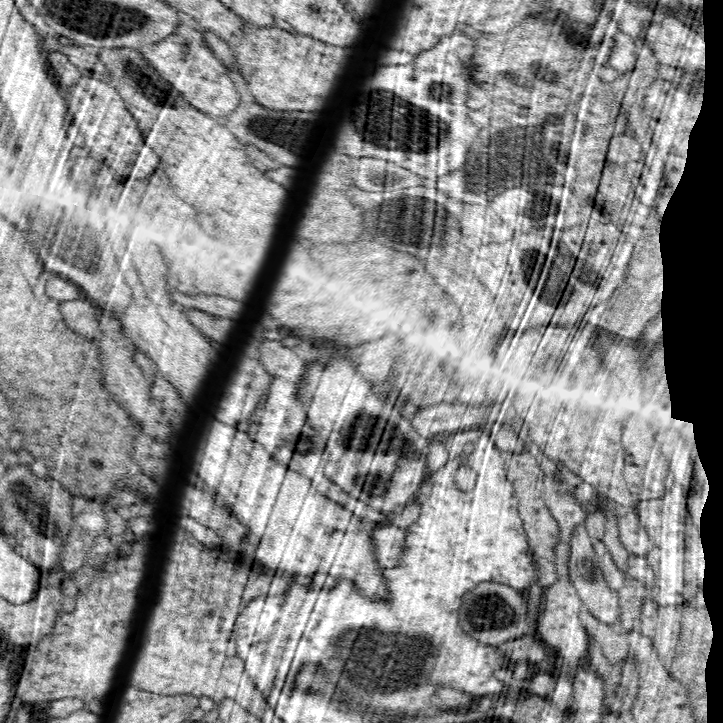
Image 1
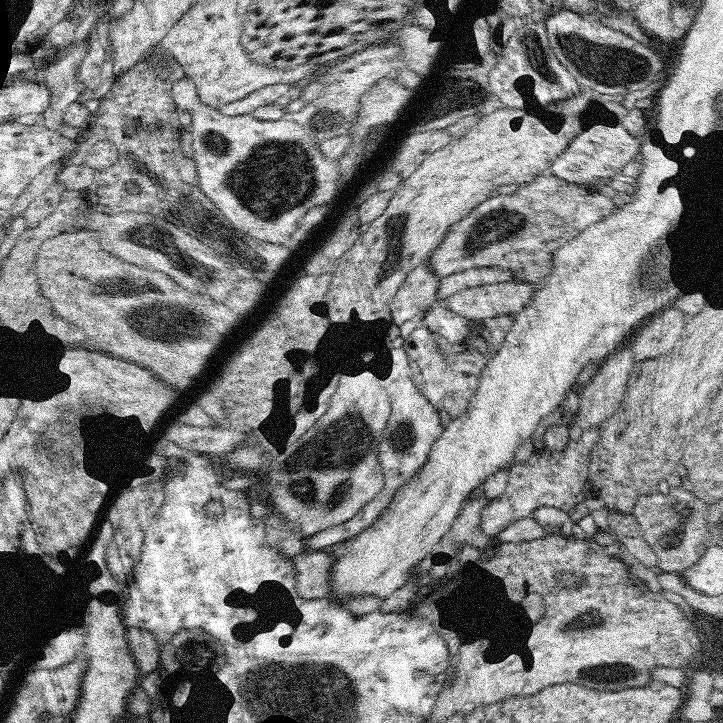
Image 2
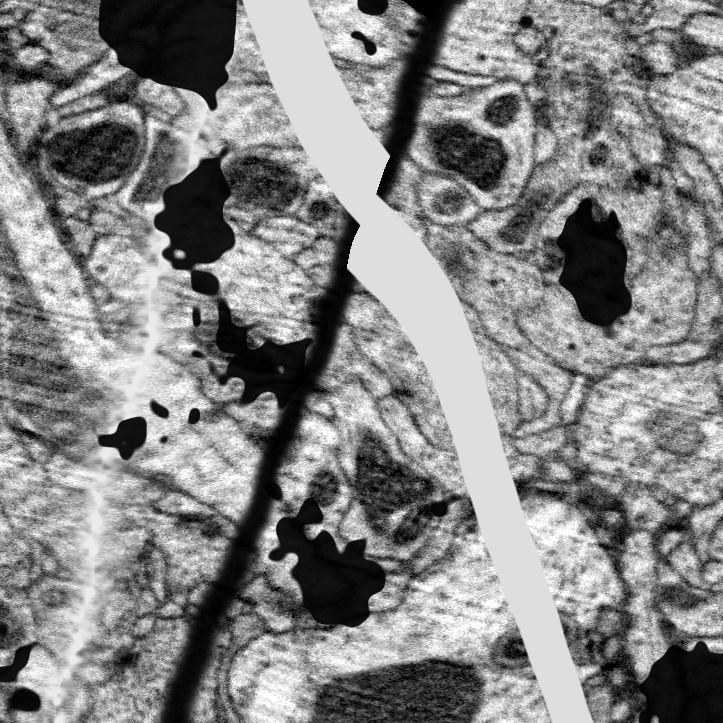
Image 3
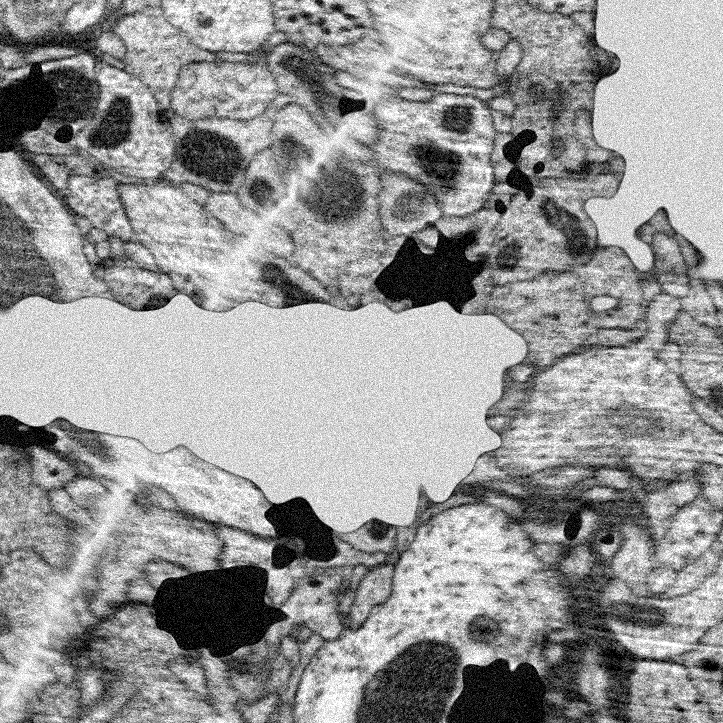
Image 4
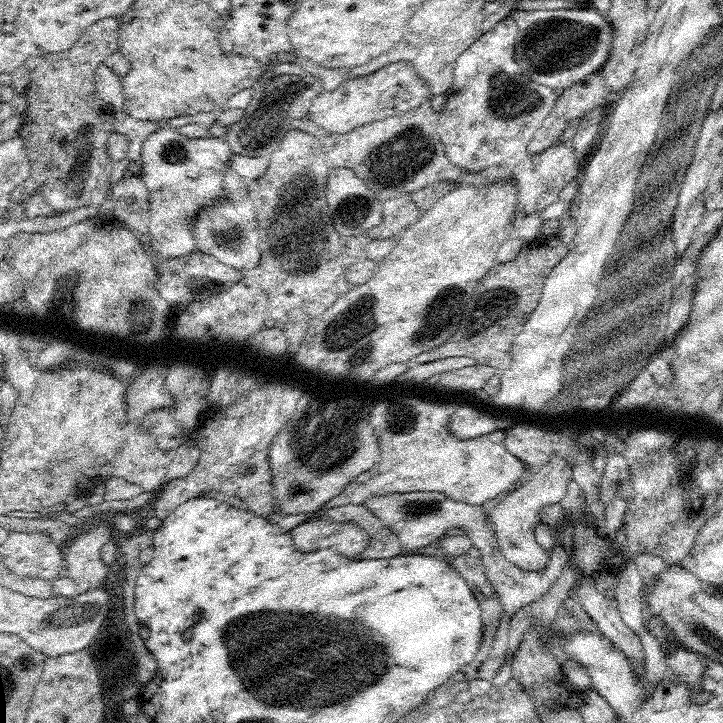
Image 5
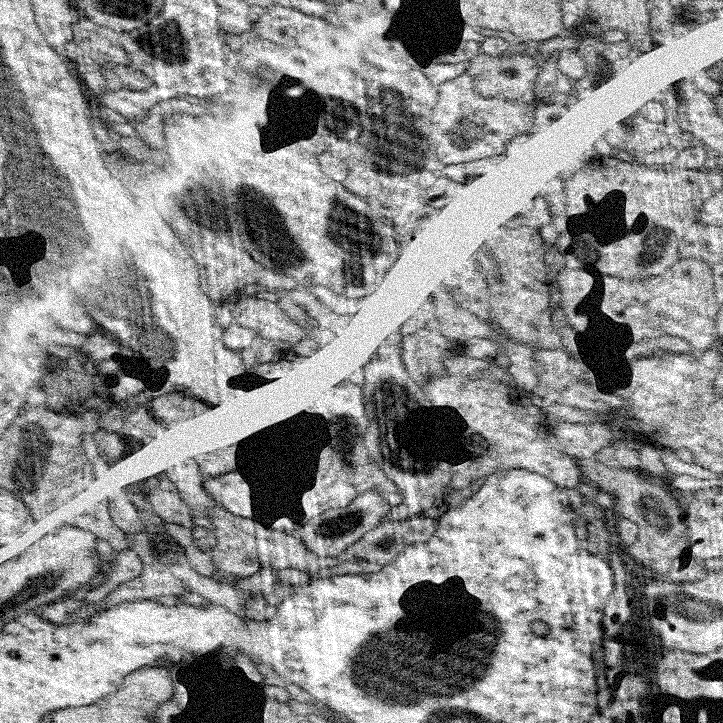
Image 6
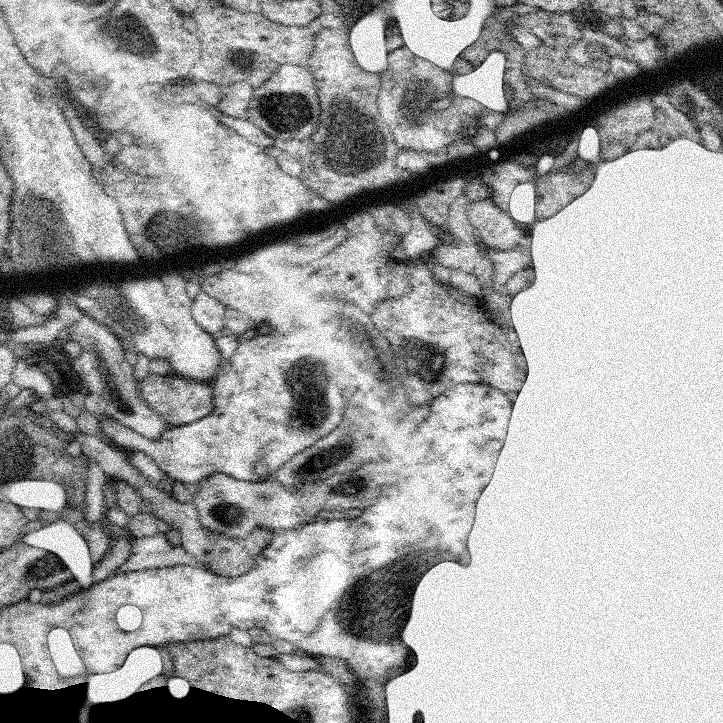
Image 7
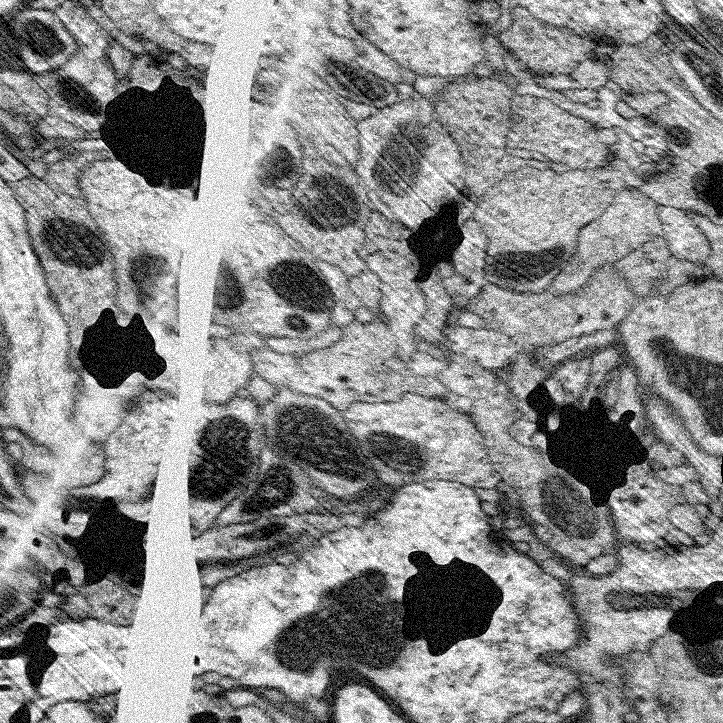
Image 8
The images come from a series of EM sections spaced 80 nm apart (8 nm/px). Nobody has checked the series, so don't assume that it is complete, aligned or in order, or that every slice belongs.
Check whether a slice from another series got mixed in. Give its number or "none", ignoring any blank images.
none

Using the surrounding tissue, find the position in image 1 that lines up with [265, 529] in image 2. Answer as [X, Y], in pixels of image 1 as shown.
[415, 495]

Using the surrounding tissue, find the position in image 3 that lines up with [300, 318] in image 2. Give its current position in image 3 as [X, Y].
[397, 347]

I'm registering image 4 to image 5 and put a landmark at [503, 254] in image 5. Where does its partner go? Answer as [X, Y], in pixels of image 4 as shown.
[140, 254]

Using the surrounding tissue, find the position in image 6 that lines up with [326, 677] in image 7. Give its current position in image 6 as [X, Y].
[327, 720]

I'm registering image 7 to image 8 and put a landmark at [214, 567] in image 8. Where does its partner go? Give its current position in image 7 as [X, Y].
[267, 514]

